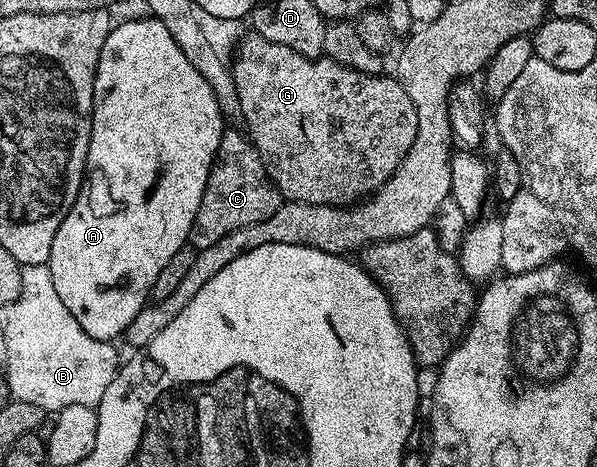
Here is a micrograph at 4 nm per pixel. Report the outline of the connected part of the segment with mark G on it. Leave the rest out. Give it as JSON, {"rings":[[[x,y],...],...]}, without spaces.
{"rings":[[[248,32],[235,48],[233,62],[230,64],[231,78],[237,87],[237,99],[241,99],[241,121],[251,138],[251,143],[263,160],[267,173],[288,201],[304,201],[318,205],[342,205],[344,207],[370,197],[375,190],[387,182],[397,171],[397,167],[405,159],[409,147],[413,147],[417,135],[417,111],[413,107],[413,99],[405,95],[405,87],[391,75],[362,73],[356,69],[345,67],[324,55],[313,58],[297,55],[297,51],[289,51],[289,47],[281,47],[281,43],[269,43],[261,34]]]}

